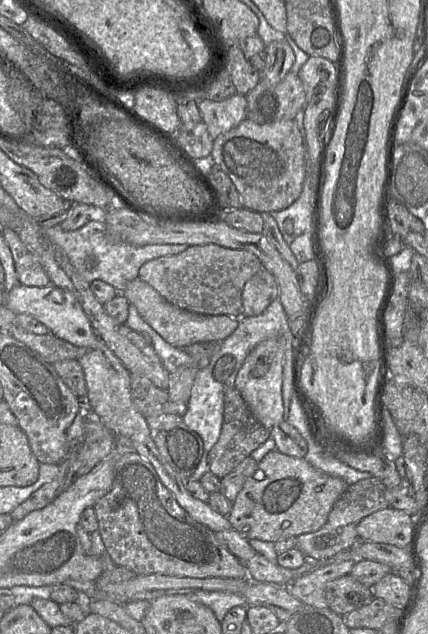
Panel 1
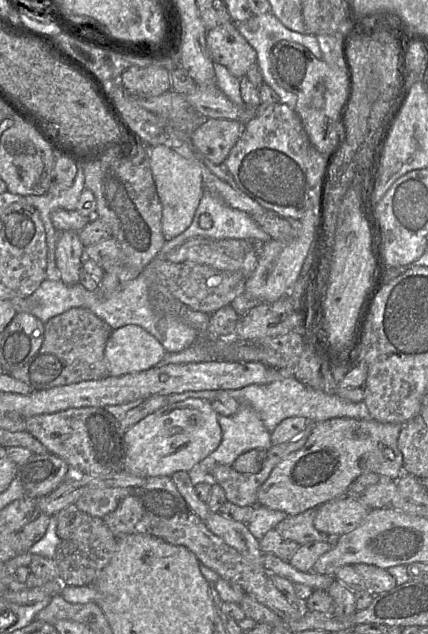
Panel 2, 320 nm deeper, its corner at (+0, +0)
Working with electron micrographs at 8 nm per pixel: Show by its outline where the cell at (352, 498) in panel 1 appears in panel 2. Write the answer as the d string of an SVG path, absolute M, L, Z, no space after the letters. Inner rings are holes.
M312 508L297 515L287 515L275 529L284 539L294 541L298 545L308 542L332 542L333 544L334 539L314 527L316 513L317 508Z

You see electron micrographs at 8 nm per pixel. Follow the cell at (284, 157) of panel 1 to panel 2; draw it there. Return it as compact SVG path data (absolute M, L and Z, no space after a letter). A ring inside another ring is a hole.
M209 118L191 135L193 145L215 165L225 162L244 129L237 120Z

